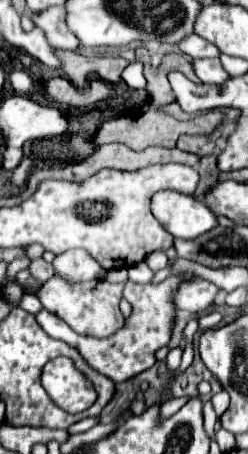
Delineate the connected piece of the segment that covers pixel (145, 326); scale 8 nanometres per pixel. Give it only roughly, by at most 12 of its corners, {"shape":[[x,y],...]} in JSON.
{"shape":[[188,275],[128,281],[132,313],[108,338],[82,337],[45,309],[36,321],[120,383],[150,369],[168,345],[172,293]]}

